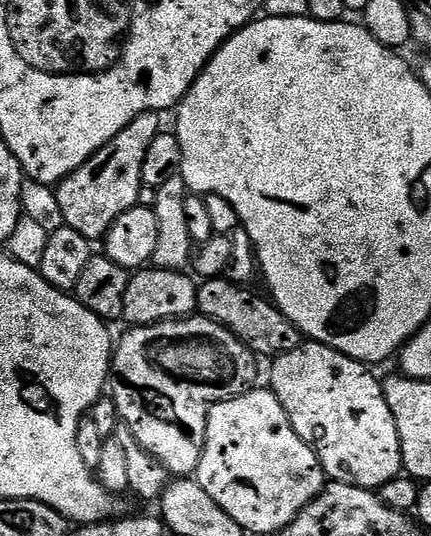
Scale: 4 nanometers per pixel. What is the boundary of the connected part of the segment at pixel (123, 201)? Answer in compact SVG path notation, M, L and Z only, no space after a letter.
M142 113L140 117L135 117L133 123L123 128L110 143L98 149L89 160L81 163L81 167L77 167L65 180L59 182L54 192L66 228L85 235L88 241L95 243L106 234L107 228L118 217L125 215L125 211L140 204L139 192L144 192L145 189L141 179L141 163L145 163L145 151L149 151L149 143L153 143L153 139L161 132L159 120L161 117L157 113Z

